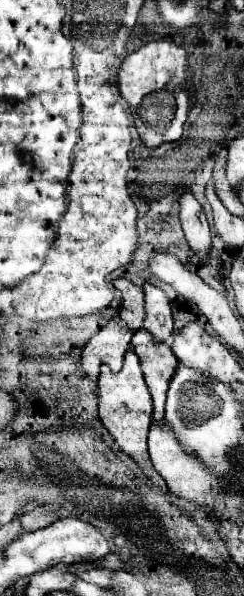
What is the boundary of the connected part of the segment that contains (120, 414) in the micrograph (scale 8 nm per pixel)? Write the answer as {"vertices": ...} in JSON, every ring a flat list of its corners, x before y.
{"vertices":[[134,351,126,353,124,369,118,373,114,373,106,365,102,365,100,375,98,375,98,397,100,397,100,421,104,423,108,433,114,437,118,447,140,465,140,469,146,473,146,477,156,487,164,489,166,483,156,473,156,469,152,469,152,461,148,455,146,441,148,441,148,429,152,425,152,397,150,397,150,391,144,383,140,361,138,361]]}

